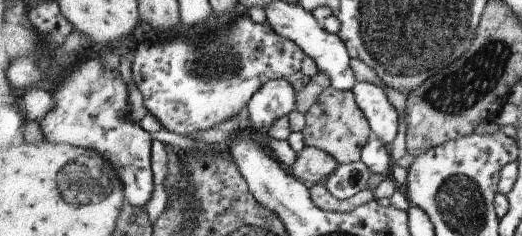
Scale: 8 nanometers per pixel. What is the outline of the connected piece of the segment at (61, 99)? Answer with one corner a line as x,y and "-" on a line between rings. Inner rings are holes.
91,49
82,55
65,58
62,83
50,93
54,99
53,111
38,121
46,140
90,147
102,153
118,171
124,185
125,199
134,207
147,209
155,191
155,173
152,165
152,134
138,123
130,121
130,100
126,81
118,69
106,67
99,51
-
94,55
94,57
92,57

